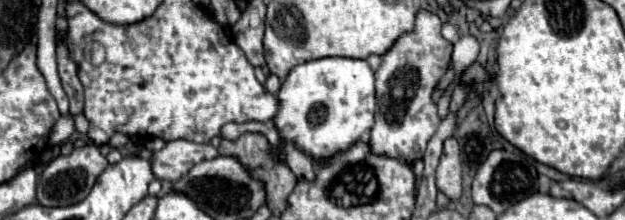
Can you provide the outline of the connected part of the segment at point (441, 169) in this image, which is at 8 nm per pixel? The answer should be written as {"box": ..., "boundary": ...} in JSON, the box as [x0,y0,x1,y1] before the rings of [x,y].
{"box":[436,137,462,199],"boundary":[[[454,137],[446,139],[444,143],[444,153],[436,167],[436,187],[450,199],[460,199],[462,165],[460,165],[460,147]]]}

